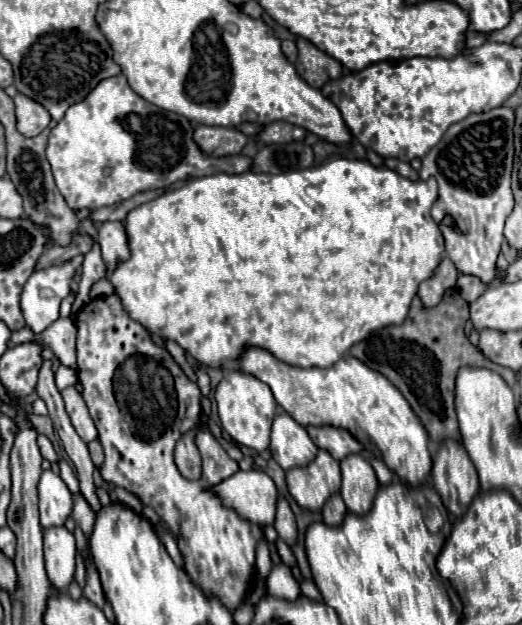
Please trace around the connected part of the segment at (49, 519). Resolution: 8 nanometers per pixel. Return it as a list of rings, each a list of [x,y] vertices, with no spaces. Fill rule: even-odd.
[[[51,469],[43,471],[39,479],[41,525],[45,529],[63,525],[65,519],[71,515],[71,507],[73,507],[73,499],[71,499],[71,491],[67,489],[65,481]]]

